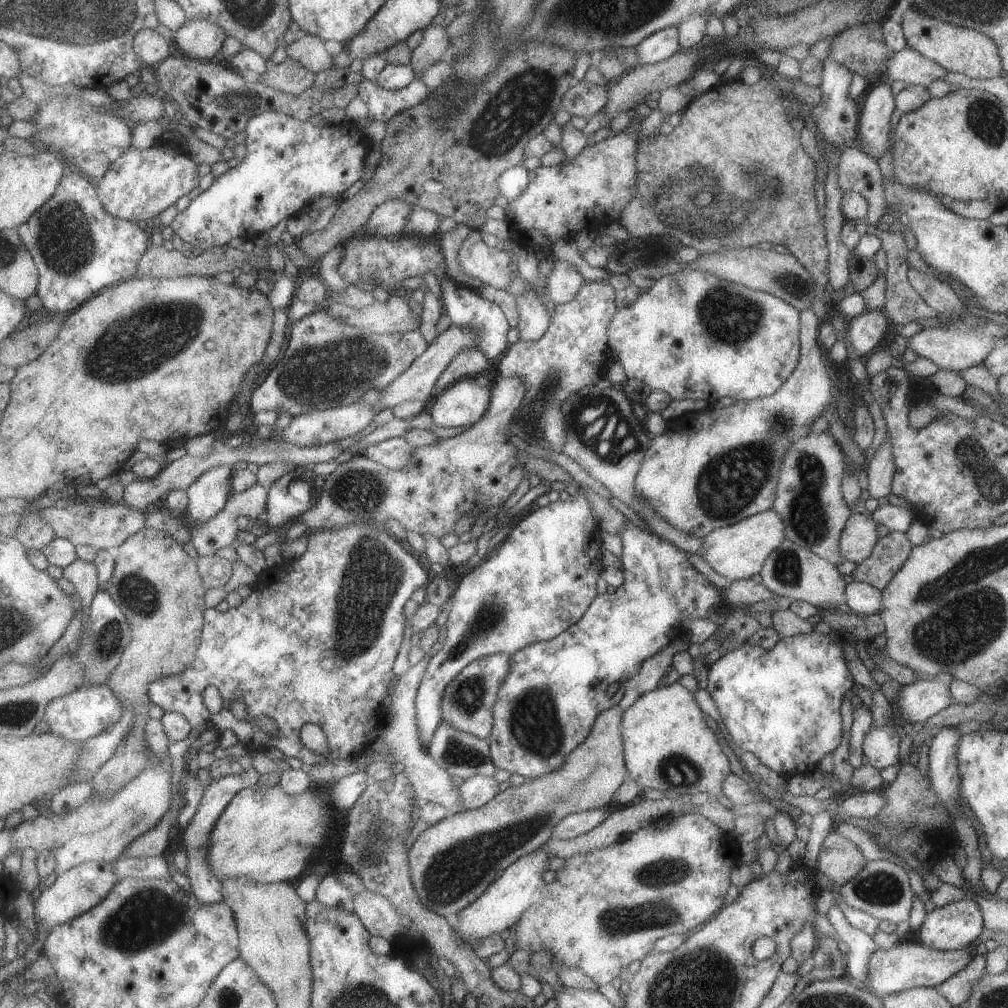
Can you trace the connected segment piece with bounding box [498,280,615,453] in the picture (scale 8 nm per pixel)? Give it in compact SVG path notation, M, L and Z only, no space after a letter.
M603 280L586 281L570 302L554 306L547 331L539 340L518 341L507 347L498 364L502 378L517 376L523 380L525 398L517 408L509 432L530 446L561 453L565 442L565 422L561 402L583 386L593 385L595 378L605 376L611 361L605 332L613 316L613 288Z

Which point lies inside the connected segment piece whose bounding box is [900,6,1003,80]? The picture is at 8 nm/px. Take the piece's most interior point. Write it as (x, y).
(955, 49)

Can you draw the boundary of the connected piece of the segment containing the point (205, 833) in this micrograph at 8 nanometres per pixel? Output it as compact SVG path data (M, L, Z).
M251 767L239 775L227 776L226 778L209 784L194 820L191 821L191 824L189 824L182 835L182 841L186 846L188 858L187 876L190 880L192 892L205 904L213 904L225 900L224 888L222 887L223 882L216 877L213 867L208 861L210 859L210 842L213 829L216 827L217 821L221 818L221 814L232 803L233 797L237 796L241 790L258 785L260 778L261 774L255 768Z

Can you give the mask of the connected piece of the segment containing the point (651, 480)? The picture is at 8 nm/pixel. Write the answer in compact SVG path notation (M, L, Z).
M811 307L801 310L798 320L801 352L797 366L781 388L771 396L735 401L725 408L709 407L705 411L701 410L701 414L697 412L695 416L689 416L693 420L691 424L695 424L695 418L699 418L700 428L693 429L681 422L679 426L669 426L663 434L650 438L639 471L633 480L633 492L645 504L649 504L649 508L671 528L701 539L713 530L771 509L777 486L777 472L787 448L793 440L799 440L801 436L811 433L809 426L830 408L833 398L833 384L827 372L829 359L825 357L816 340L821 322L815 317Z

